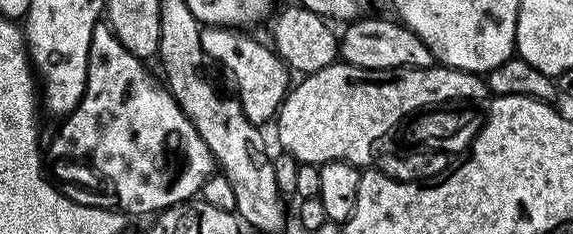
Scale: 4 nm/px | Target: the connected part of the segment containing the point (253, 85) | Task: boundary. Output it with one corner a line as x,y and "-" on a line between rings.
208,25
202,26
201,44
209,54
210,60
217,62
218,59
226,67
224,70
235,84
247,121
260,128
264,128
265,123
272,124
285,101
285,96
291,90
291,82
289,83
291,72
272,46
268,42
260,43
259,40
252,39
249,33
242,33
237,29

